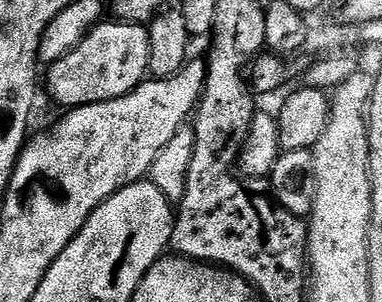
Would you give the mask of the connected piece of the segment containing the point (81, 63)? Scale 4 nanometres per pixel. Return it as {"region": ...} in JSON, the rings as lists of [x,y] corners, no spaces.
{"region":[[[103,21],[86,34],[84,41],[60,61],[49,64],[44,87],[62,109],[83,107],[89,103],[112,101],[135,90],[150,70],[150,33],[140,23]]]}

